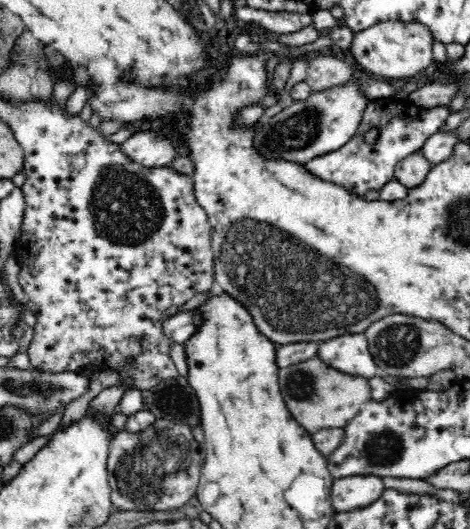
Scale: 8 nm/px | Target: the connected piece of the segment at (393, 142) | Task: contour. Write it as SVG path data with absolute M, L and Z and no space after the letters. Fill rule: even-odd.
M393 96L373 99L367 103L363 118L358 126L358 131L355 132L354 137L349 142L346 142L341 148L335 149L333 152L315 156L314 159L306 162L304 167L316 178L343 187L347 189L347 192L361 197L367 190L379 190L389 182L392 182L395 179L394 170L398 166L399 161L407 158L407 156L411 156L413 152L418 152L430 136L440 131L439 128L441 128L441 125L450 113L451 109L447 106L433 108L419 106L411 102L409 96L401 99ZM371 128L377 128L379 134L375 142L367 143L365 141L365 134Z

